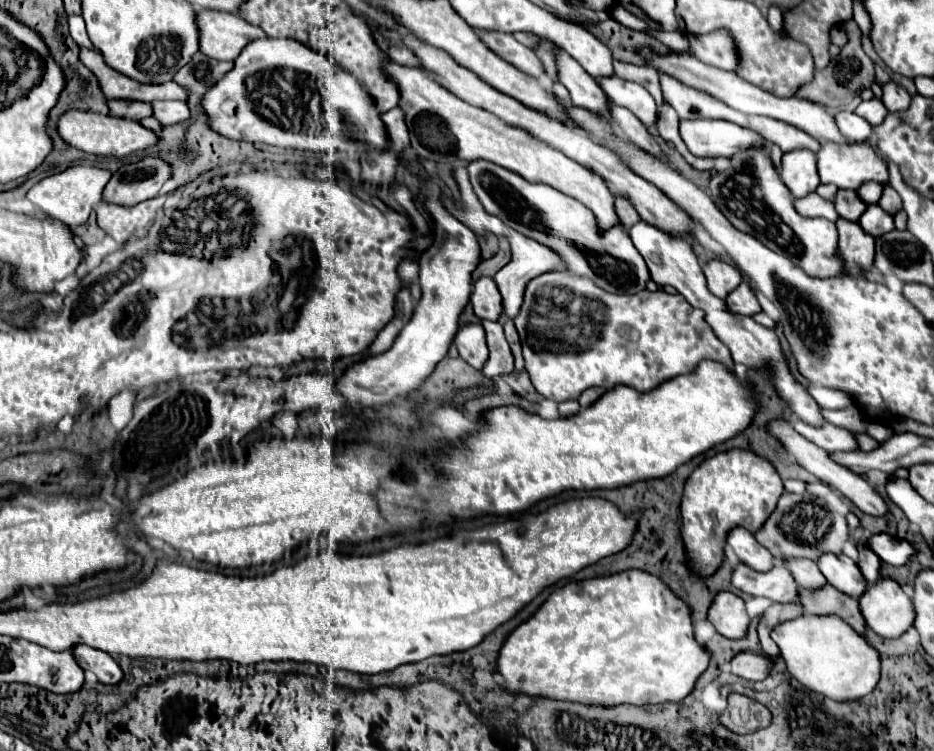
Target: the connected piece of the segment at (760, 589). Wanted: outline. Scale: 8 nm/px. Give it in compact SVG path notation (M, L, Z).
M737 566L733 572L733 586L751 594L751 596L763 596L779 604L797 602L799 588L793 580L791 572L785 566L773 566L769 574L757 574L755 570L749 570L747 566Z

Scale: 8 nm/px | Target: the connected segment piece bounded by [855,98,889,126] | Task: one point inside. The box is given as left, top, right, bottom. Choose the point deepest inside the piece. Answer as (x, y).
(874, 111)

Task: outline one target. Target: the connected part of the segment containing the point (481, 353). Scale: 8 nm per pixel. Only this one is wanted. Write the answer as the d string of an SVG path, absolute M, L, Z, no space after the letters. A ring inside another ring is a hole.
M481 324L463 326L455 336L455 344L457 344L461 358L469 366L473 366L475 370L483 368L483 364L487 362L489 350L487 350L487 342L485 342L485 330Z

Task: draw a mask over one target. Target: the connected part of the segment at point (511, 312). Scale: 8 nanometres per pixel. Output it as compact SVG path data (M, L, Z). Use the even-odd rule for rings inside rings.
M509 230L507 234L509 238L509 244L511 244L511 262L507 266L503 266L493 278L497 282L497 288L501 290L503 294L503 306L505 306L505 316L509 318L515 318L519 308L521 308L521 302L523 302L523 292L525 292L525 286L529 284L529 280L545 274L545 272L551 272L551 270L563 270L563 260L557 252L553 252L551 248L515 232L515 230Z

